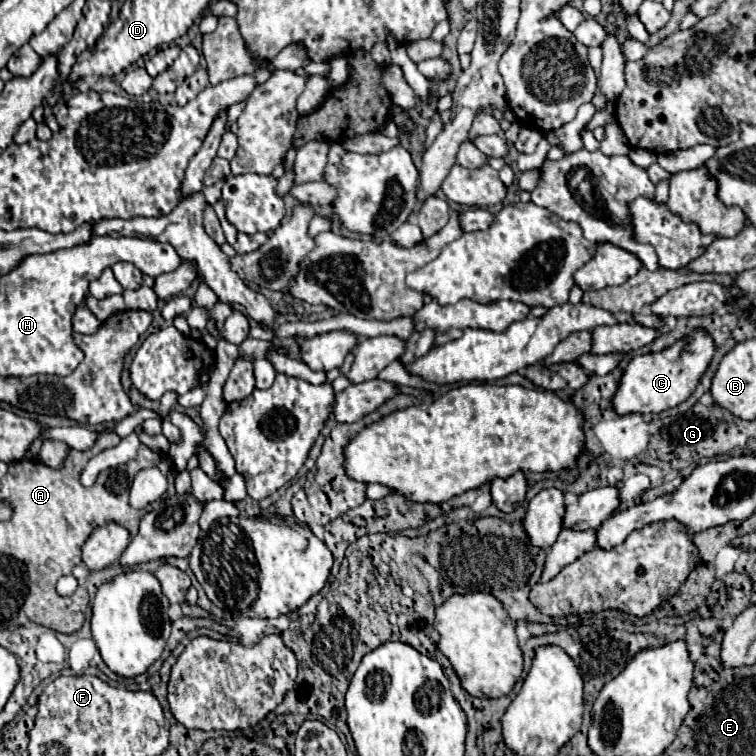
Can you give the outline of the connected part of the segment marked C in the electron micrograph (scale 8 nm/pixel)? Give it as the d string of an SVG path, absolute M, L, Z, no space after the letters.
M694 330L690 336L678 340L674 346L658 352L658 354L644 354L630 360L628 368L622 374L618 392L614 394L614 410L618 414L648 414L648 412L662 412L682 404L698 386L704 372L710 366L714 356L714 342L712 338L702 332Z

